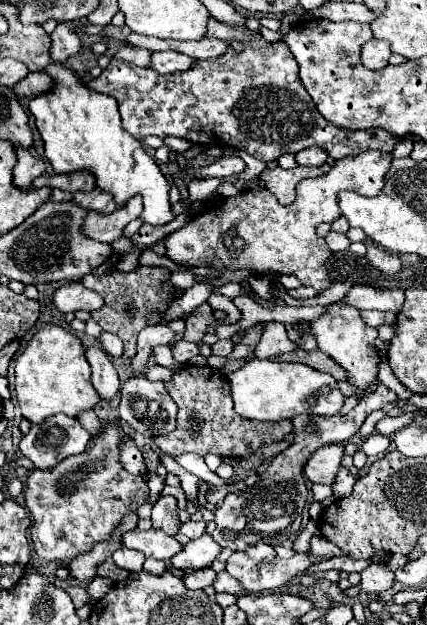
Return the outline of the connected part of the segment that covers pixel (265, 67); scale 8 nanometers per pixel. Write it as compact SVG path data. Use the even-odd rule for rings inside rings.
M214 17L208 19L208 33L206 37L218 37L228 43L228 53L224 57L218 57L216 61L196 61L192 69L182 71L182 73L172 73L172 75L160 75L152 69L140 69L136 65L128 65L124 61L112 61L104 73L96 79L90 81L90 89L98 93L112 95L118 105L120 105L120 115L122 115L122 127L142 141L148 135L156 135L160 139L172 135L186 139L190 143L198 145L218 145L220 147L242 147L242 151L250 153L252 157L268 163L272 159L278 159L284 153L298 153L300 149L318 145L328 151L332 159L342 159L348 155L364 153L370 149L386 151L392 153L396 137L384 129L368 129L368 131L350 131L350 129L340 129L326 121L316 105L312 105L312 99L308 97L302 81L298 79L298 65L296 59L292 57L288 45L284 41L268 43L262 35L258 33L248 33L244 25L226 25L216 21ZM232 41L244 43L244 49L236 53L232 49Z

